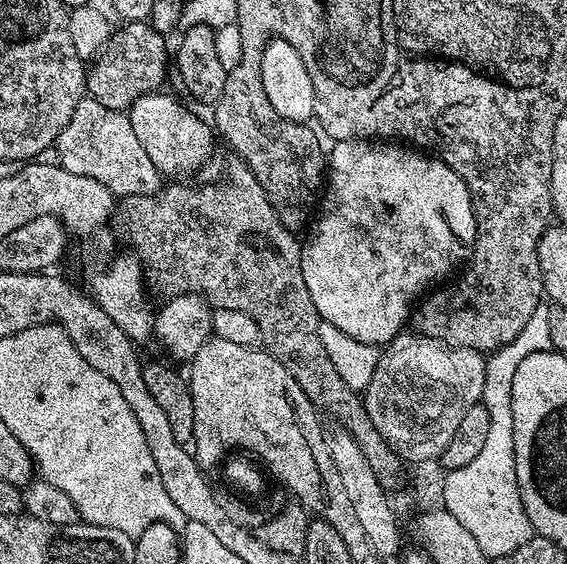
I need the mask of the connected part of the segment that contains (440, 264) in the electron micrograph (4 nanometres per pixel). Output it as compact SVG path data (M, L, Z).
M355 140L353 142L334 142L331 147L331 150L330 147L328 150L328 181L325 183L324 197L320 202L320 213L317 215L318 223L316 223L316 218L313 223L314 231L304 238L302 247L304 284L308 284L308 293L312 295L312 304L316 304L318 317L323 322L331 322L336 328L340 328L341 332L347 333L348 336L352 336L355 340L362 341L366 345L382 348L393 343L394 339L403 333L405 326L402 325L408 322L411 317L412 307L423 297L424 292L429 291L435 285L433 282L437 278L444 277L445 274L452 273L461 262L463 265L469 259L474 249L474 242L478 239L478 218L474 214L474 199L471 198L470 189L464 184L464 180L460 180L460 176L456 172L452 172L452 168L448 168L448 164L444 164L441 158L431 156L426 152L419 152L409 145L379 144L374 140Z

